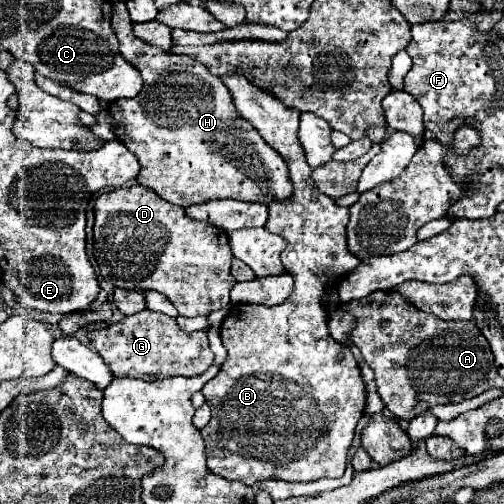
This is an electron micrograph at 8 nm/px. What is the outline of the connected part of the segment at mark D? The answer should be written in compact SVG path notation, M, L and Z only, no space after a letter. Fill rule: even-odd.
M133 185L99 195L95 201L93 231L95 231L93 255L97 259L99 273L113 287L135 291L147 289L159 291L177 307L177 311L183 317L209 315L213 311L229 307L229 291L235 285L235 279L231 279L229 273L233 255L227 235L219 227L187 217L183 207L167 203L165 199L155 195L155 191L143 185Z

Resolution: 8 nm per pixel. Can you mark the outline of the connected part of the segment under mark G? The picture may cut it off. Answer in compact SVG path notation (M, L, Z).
M143 309L135 315L123 317L109 327L87 331L87 337L95 351L105 359L115 377L133 377L133 379L165 379L165 377L195 377L207 371L213 363L213 353L209 349L207 333L183 333L173 317L159 315L155 311Z

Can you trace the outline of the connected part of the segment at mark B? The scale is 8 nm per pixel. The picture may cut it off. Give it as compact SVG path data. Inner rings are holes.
M223 77L223 83L229 87L231 95L233 95L233 101L235 101L235 107L237 111L251 123L255 125L255 129L259 131L259 135L265 139L267 145L271 145L287 163L289 167L289 179L293 183L293 193L289 199L285 201L273 201L269 205L269 211L271 211L271 219L267 221L265 229L271 231L271 233L277 233L277 235L283 235L289 243L287 243L287 249L283 251L281 255L281 261L285 265L285 271L295 279L295 289L291 291L291 295L285 299L285 303L281 305L275 305L275 307L261 307L261 305L233 305L229 309L229 315L223 319L221 323L221 339L223 339L223 345L225 349L229 351L225 363L221 365L219 373L201 389L201 393L205 395L207 403L211 403L211 411L213 411L213 417L211 421L201 429L201 435L205 439L205 453L207 453L207 467L211 473L215 475L221 475L225 479L237 479L245 485L255 485L259 481L265 481L265 479L283 479L283 481L303 481L303 483L309 483L309 481L317 481L321 477L343 477L345 473L345 465L347 465L347 451L351 447L351 439L355 435L355 427L359 423L359 419L363 417L363 409L365 409L365 387L363 387L363 379L359 375L359 367L357 367L357 361L353 357L353 353L347 349L347 353L343 353L343 347L339 343L335 343L335 339L331 339L331 335L327 335L327 309L323 307L323 293L331 289L331 285L335 285L335 275L343 275L343 271L353 271L357 265L359 265L359 259L347 249L347 223L349 223L349 209L347 207L337 207L335 201L327 195L323 195L321 191L317 191L315 183L311 181L311 167L307 165L305 161L305 153L303 149L299 147L299 139L297 139L297 125L299 125L299 111L291 111L289 107L283 107L283 103L279 103L279 99L267 95L265 91L259 91L259 87L251 85L247 79L243 77ZM337 353L343 353L343 359L337 361Z

